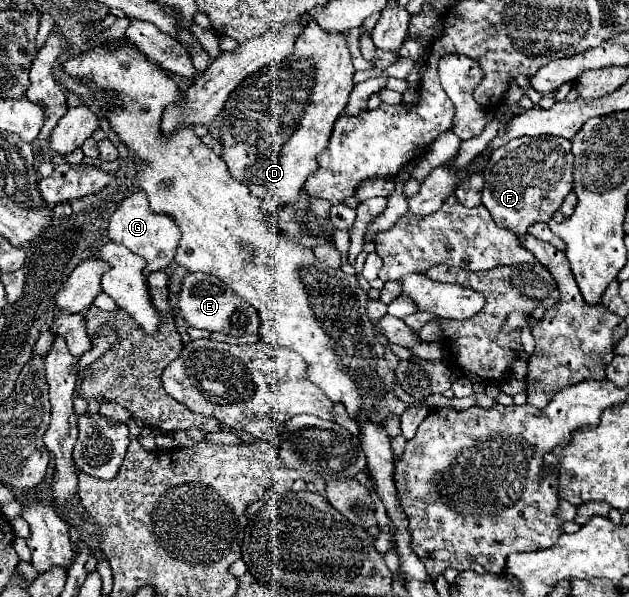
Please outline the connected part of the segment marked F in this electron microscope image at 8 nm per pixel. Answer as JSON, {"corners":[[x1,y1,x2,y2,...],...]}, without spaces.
{"corners":[[522,136,510,140,506,146,500,146,492,152,488,166,484,170,484,190,482,204,490,210,498,226,506,226,514,234,526,234,528,226,534,222,548,222,552,214,562,206,564,198,572,192,572,152,570,140,550,138,550,136]]}

